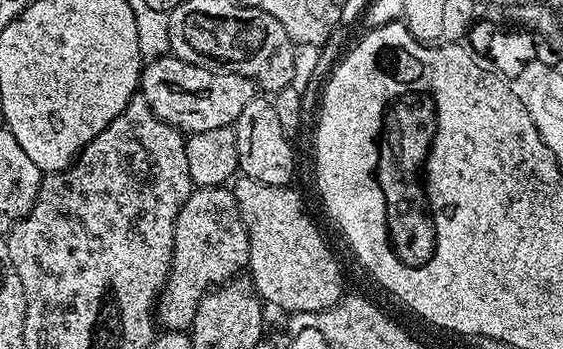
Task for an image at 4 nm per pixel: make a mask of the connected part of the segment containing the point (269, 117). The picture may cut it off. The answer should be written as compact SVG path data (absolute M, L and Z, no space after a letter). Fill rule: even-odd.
M256 94L240 110L240 118L232 125L236 134L236 154L238 155L238 172L247 180L255 180L264 186L287 187L294 176L294 148L292 140L285 136L272 99Z

